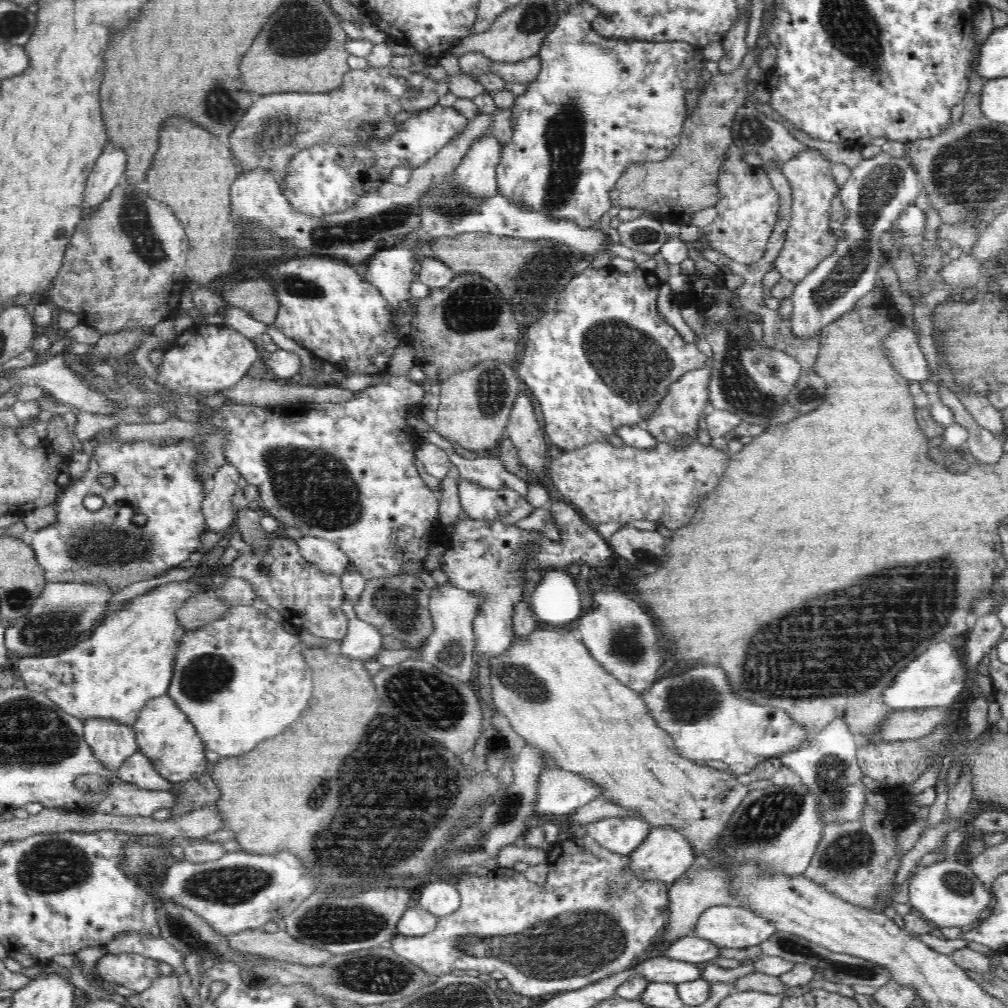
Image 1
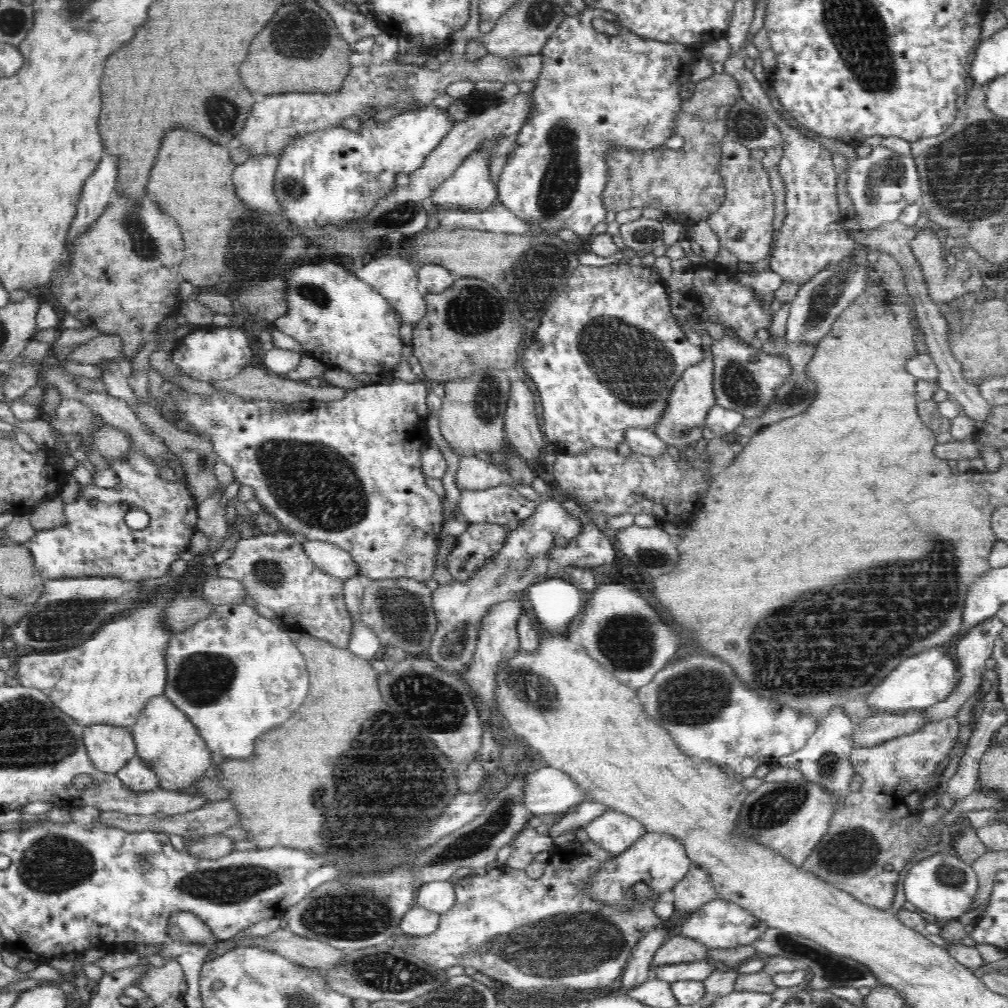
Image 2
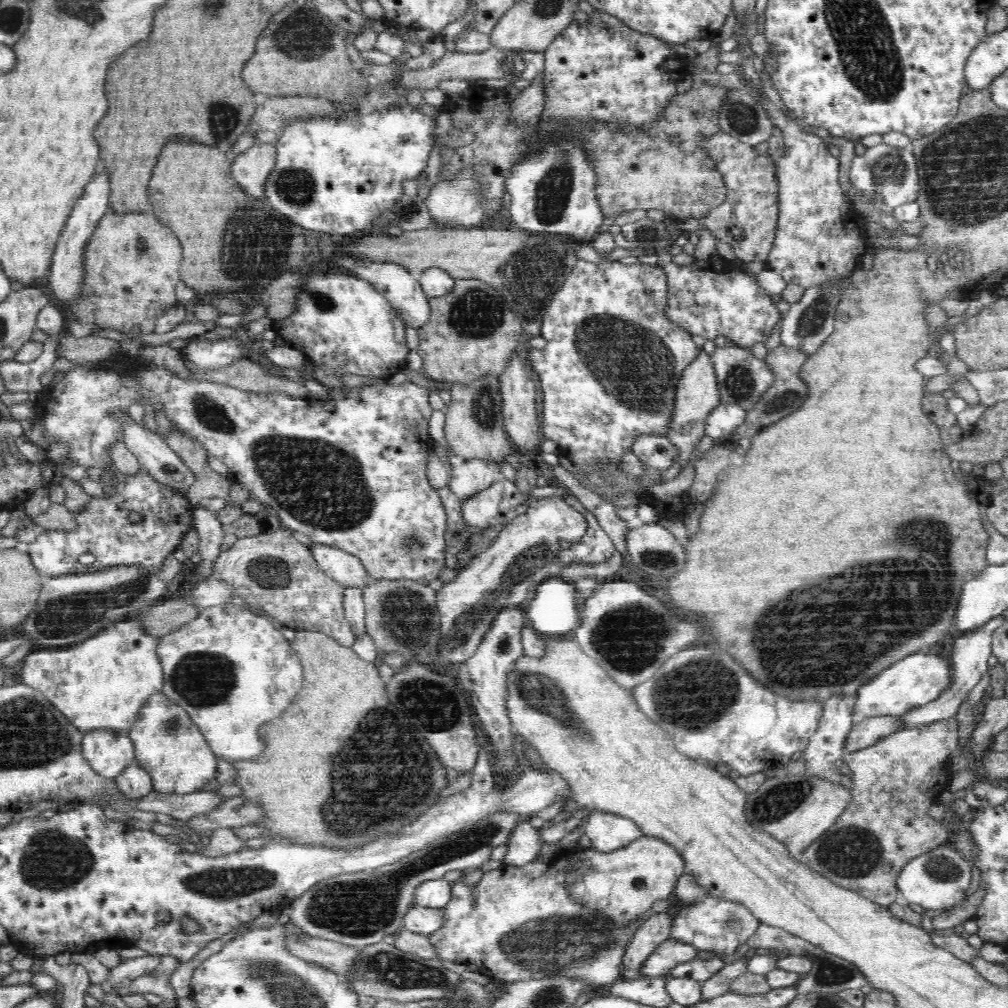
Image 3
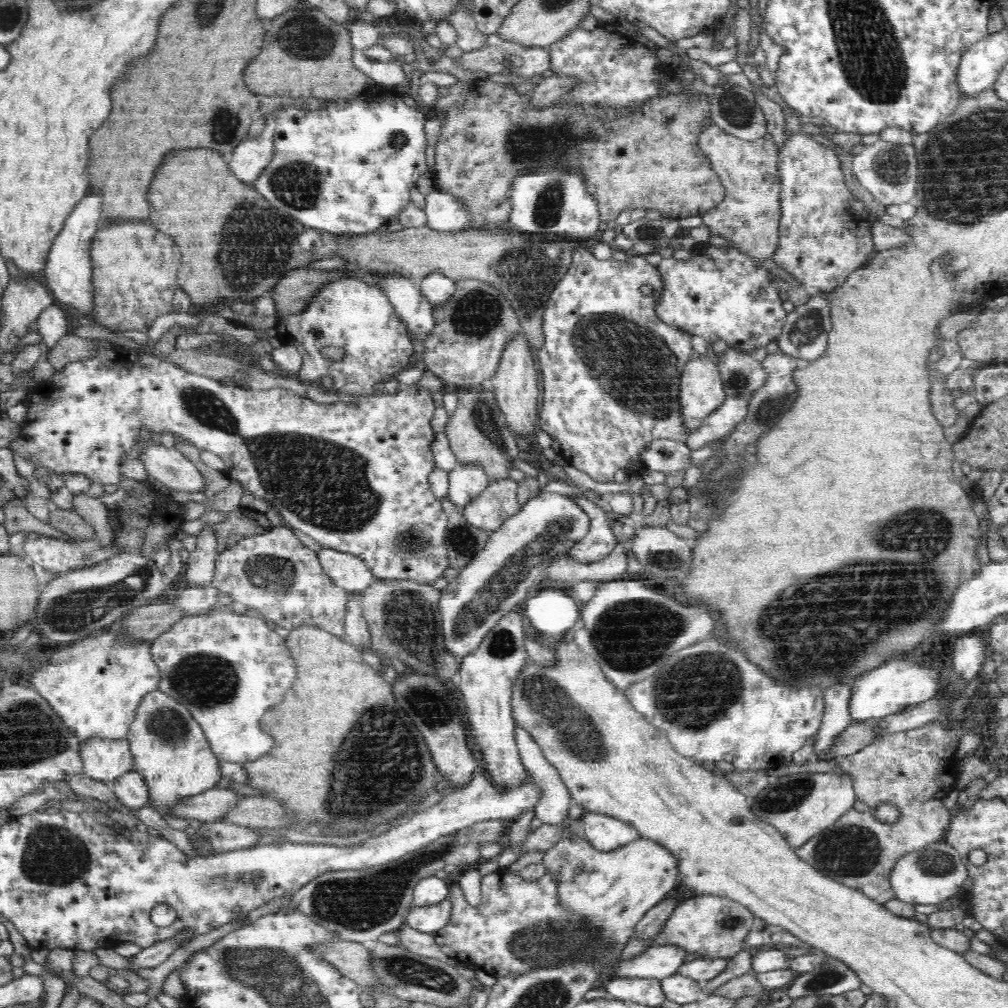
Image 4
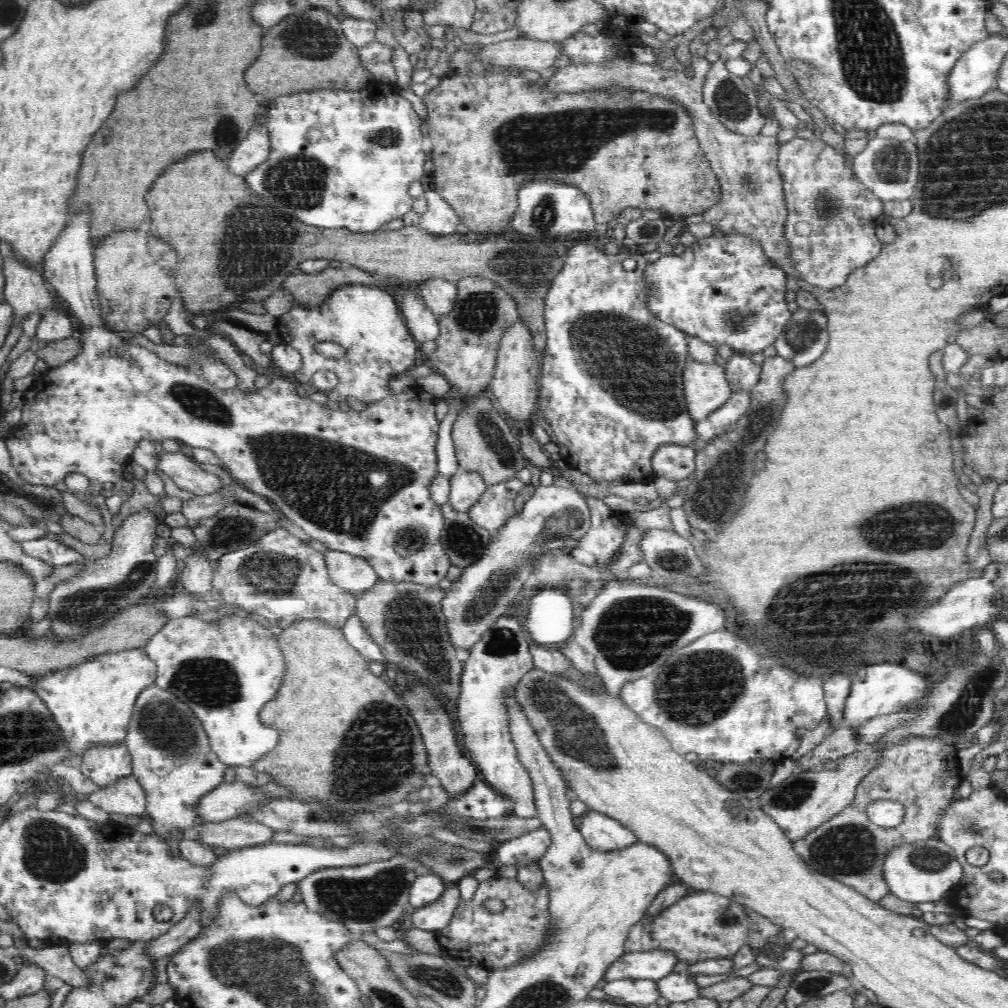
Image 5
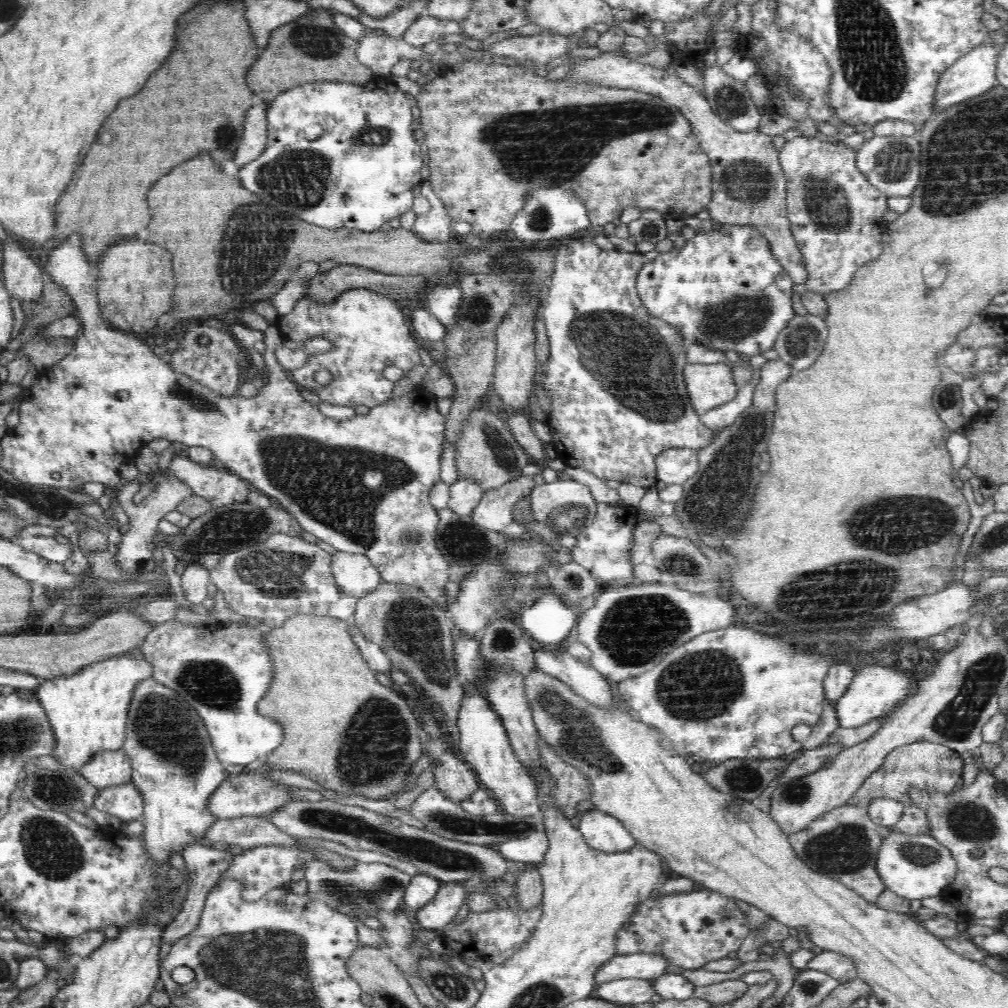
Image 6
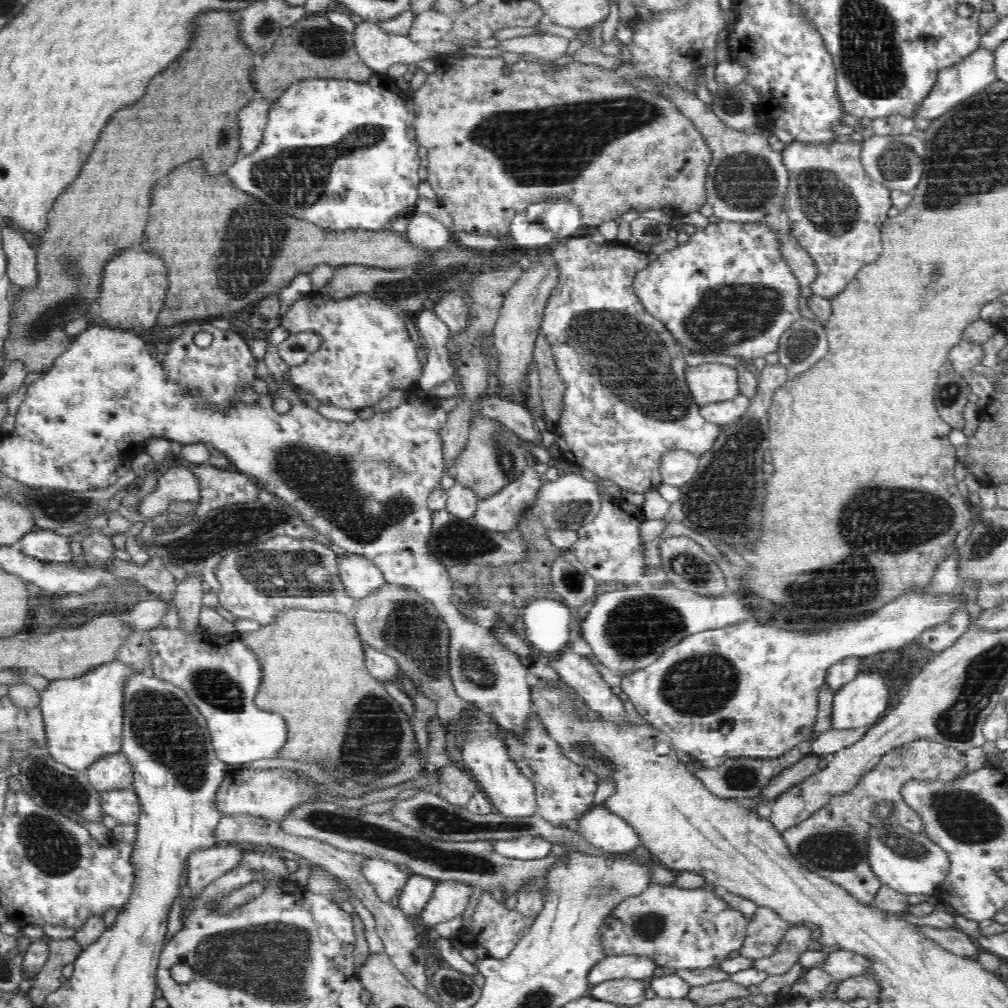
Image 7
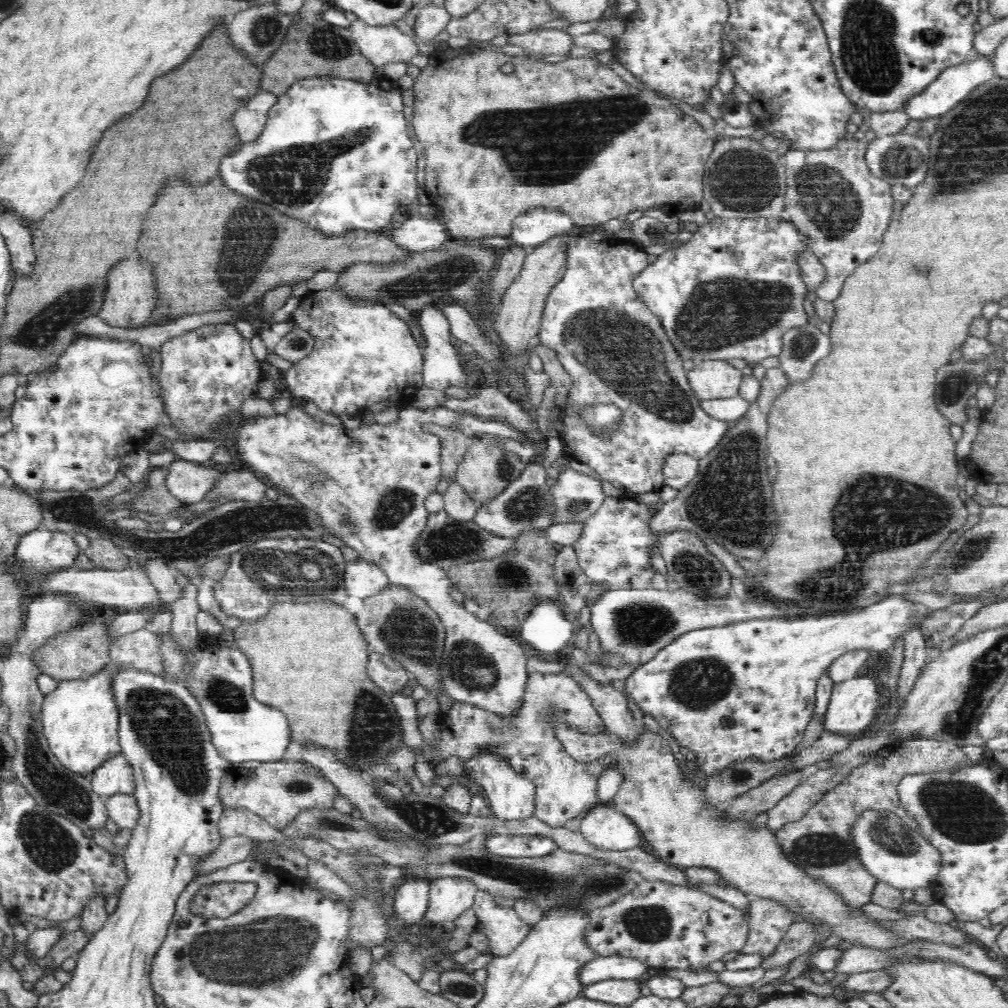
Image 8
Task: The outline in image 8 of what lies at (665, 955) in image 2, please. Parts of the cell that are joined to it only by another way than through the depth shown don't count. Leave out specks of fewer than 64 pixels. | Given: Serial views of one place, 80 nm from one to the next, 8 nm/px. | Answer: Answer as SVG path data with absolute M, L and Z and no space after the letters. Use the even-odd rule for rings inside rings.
M618 955L596 956L580 970L580 983L584 986L608 979L630 980L644 976L647 964L636 958Z

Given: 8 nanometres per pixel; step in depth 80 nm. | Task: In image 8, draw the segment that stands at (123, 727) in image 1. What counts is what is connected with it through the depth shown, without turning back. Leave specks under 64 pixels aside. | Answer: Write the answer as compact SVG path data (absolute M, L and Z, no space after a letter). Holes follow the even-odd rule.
M121 752L106 759L88 777L94 792L104 798L116 794L133 795L135 792L133 767Z

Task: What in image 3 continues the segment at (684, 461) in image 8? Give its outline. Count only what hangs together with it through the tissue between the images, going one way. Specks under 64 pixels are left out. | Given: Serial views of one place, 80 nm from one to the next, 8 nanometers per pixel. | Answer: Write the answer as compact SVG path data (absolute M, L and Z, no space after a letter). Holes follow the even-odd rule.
M648 434L638 437L631 451L652 469L665 471L672 466L674 456L679 456L677 446L672 445L664 435Z

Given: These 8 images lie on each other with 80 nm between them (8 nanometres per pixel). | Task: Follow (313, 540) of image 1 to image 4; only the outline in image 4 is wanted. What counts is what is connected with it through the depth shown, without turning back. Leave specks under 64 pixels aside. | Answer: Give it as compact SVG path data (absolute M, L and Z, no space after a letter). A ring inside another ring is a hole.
M322 547L317 552L321 567L340 589L361 592L376 581L367 564L358 556Z

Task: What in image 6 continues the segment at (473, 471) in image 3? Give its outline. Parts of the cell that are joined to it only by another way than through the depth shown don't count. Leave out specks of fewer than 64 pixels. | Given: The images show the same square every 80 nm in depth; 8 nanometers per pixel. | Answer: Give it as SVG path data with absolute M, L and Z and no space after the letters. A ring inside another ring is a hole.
M460 477L449 486L448 508L456 515L470 516L484 494L484 489L478 481L472 478Z

